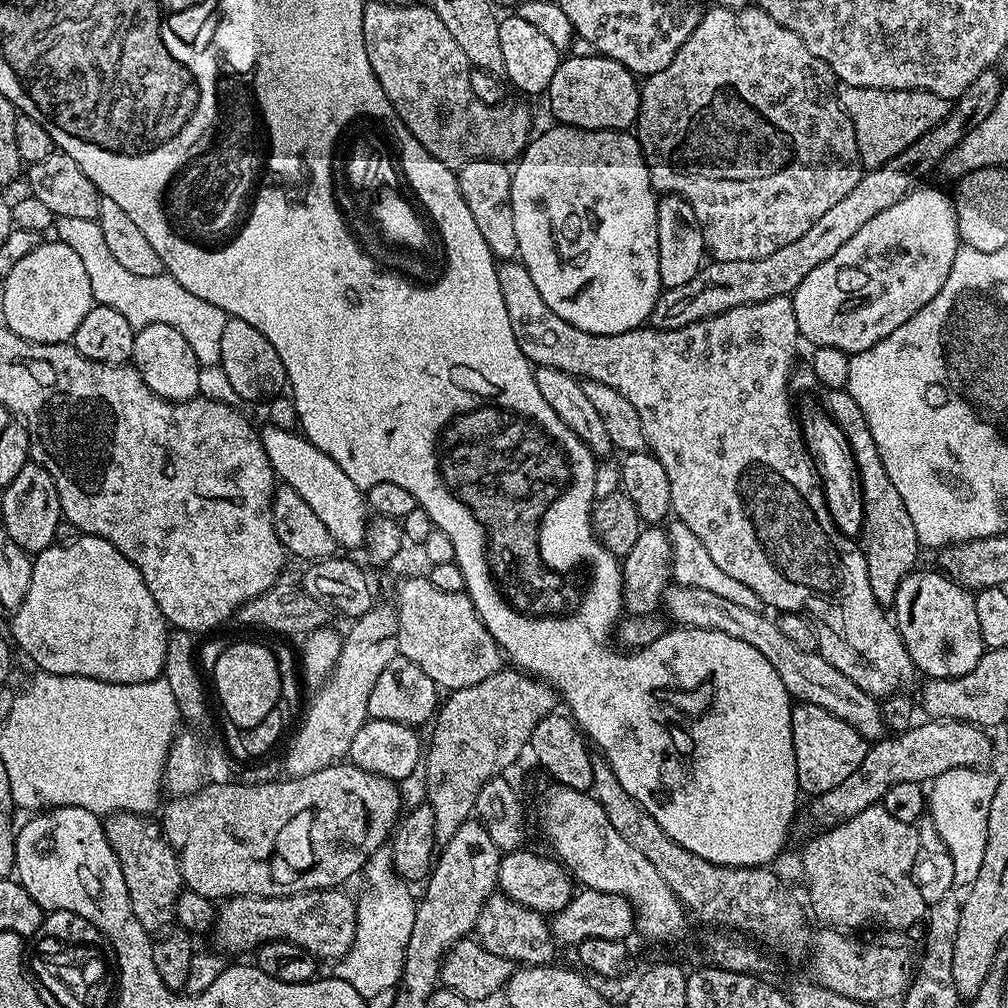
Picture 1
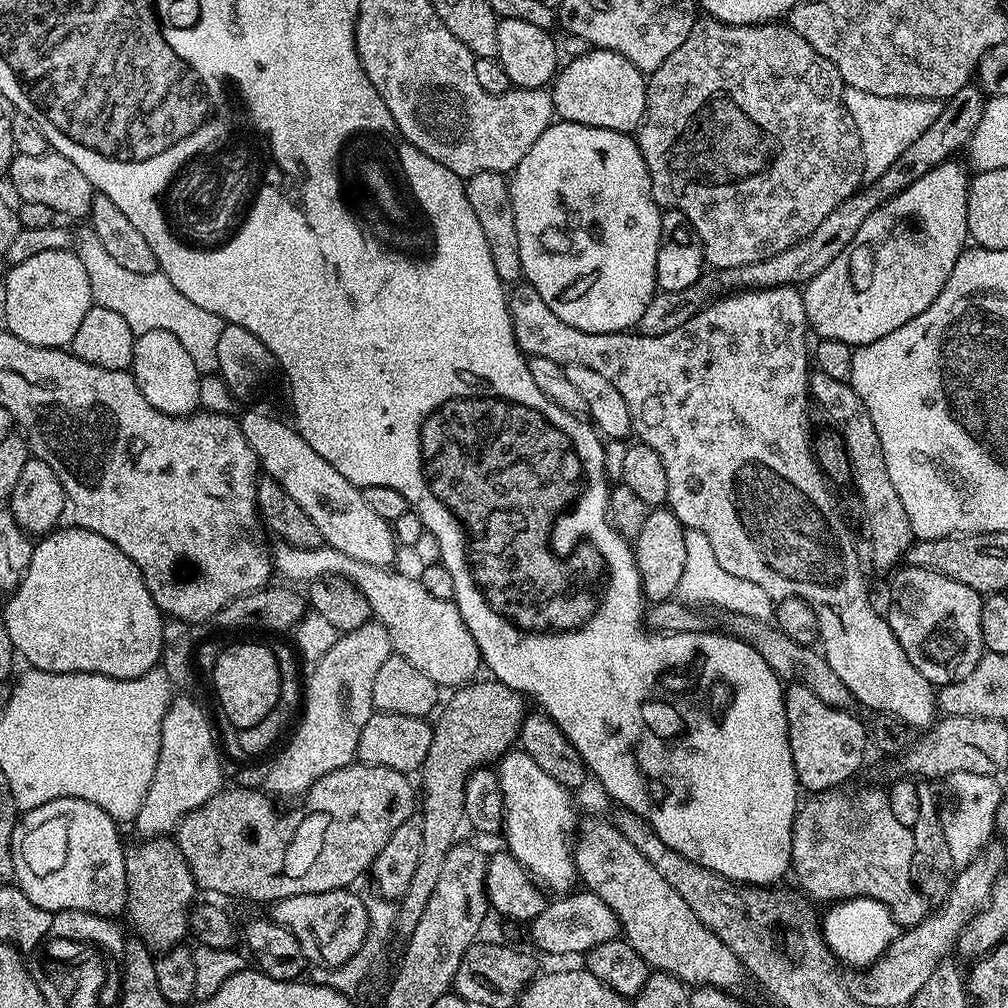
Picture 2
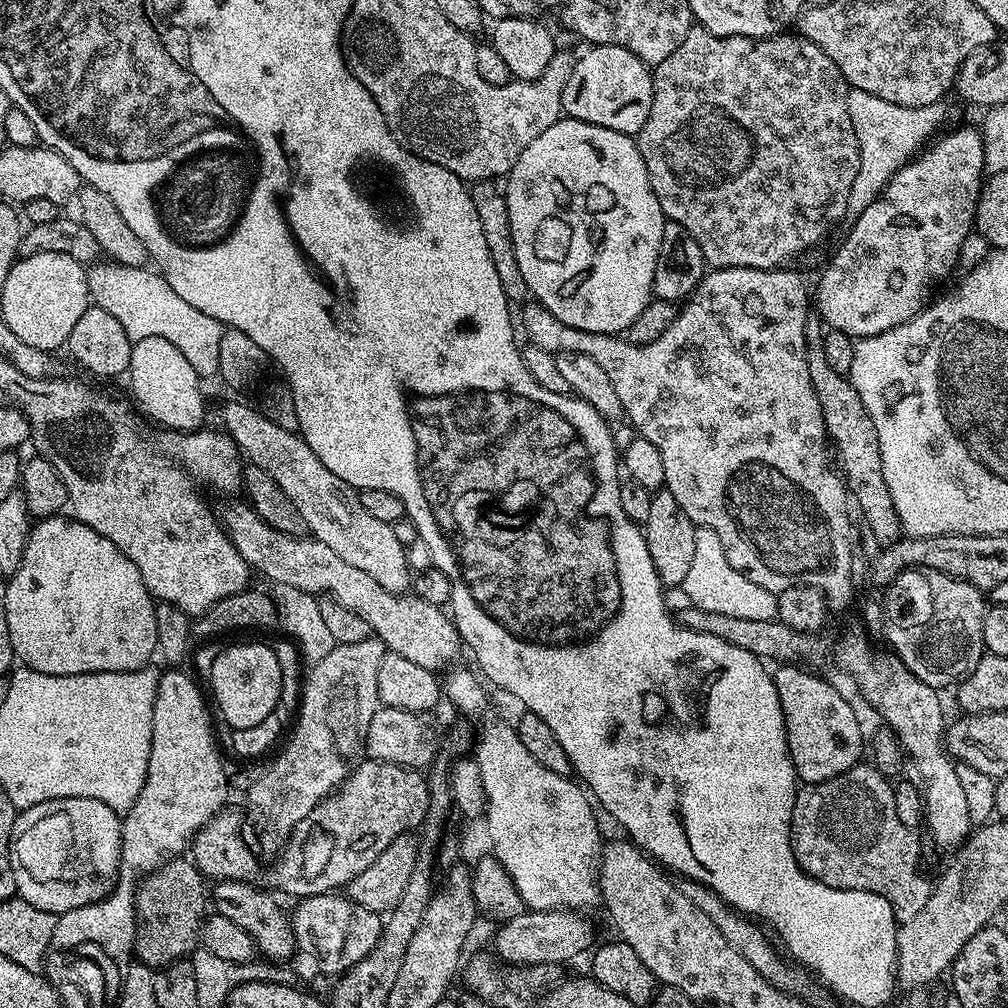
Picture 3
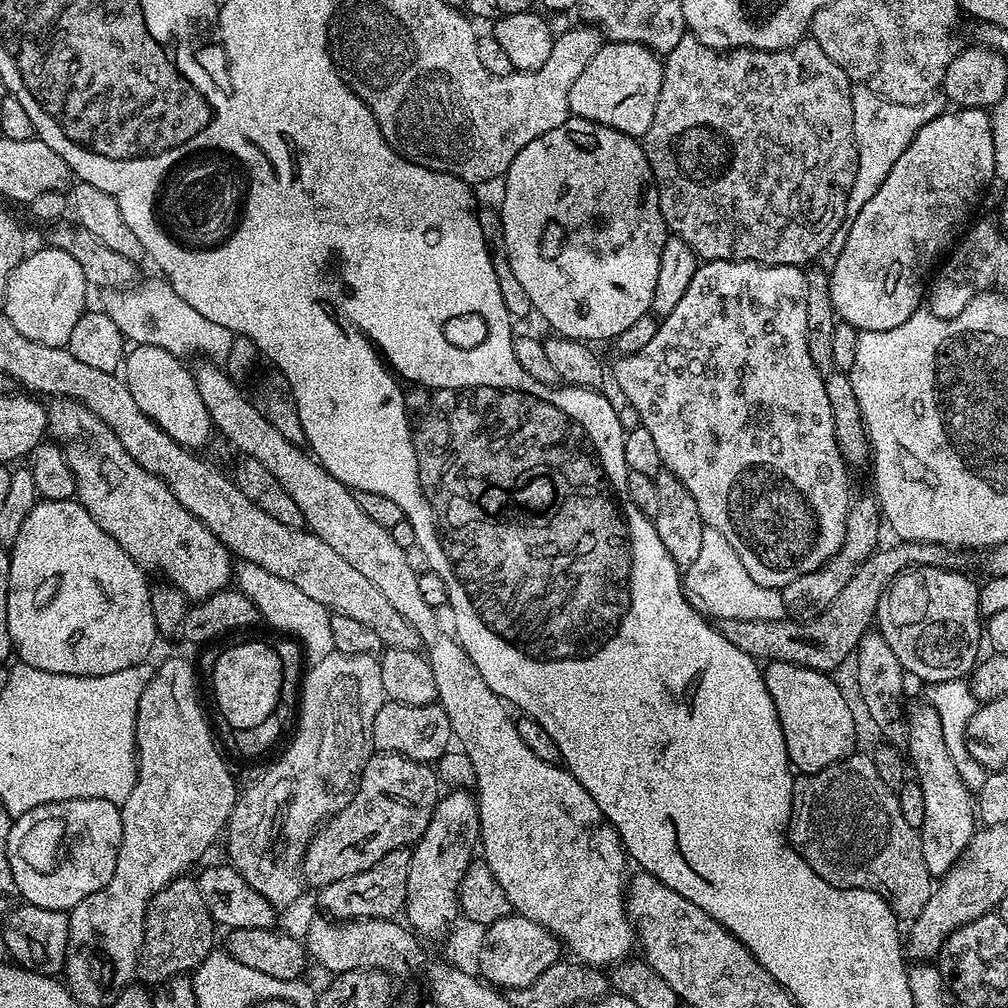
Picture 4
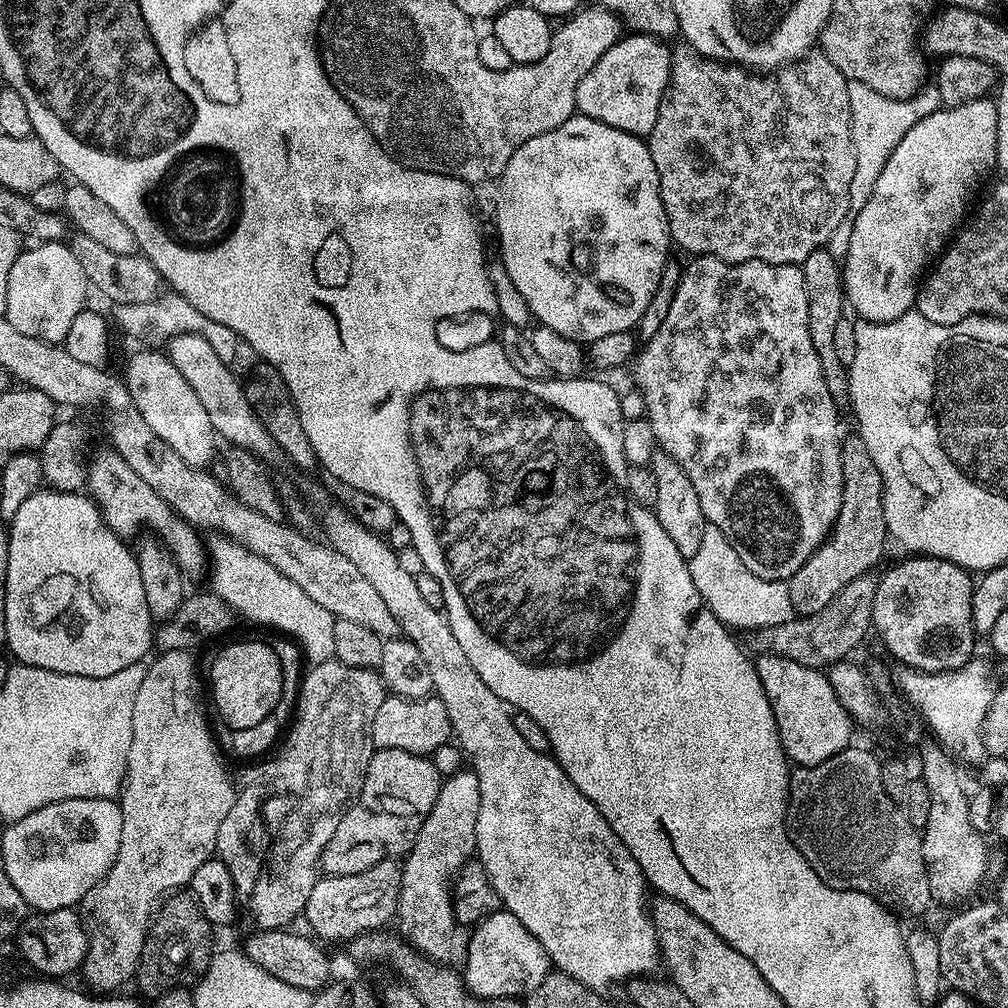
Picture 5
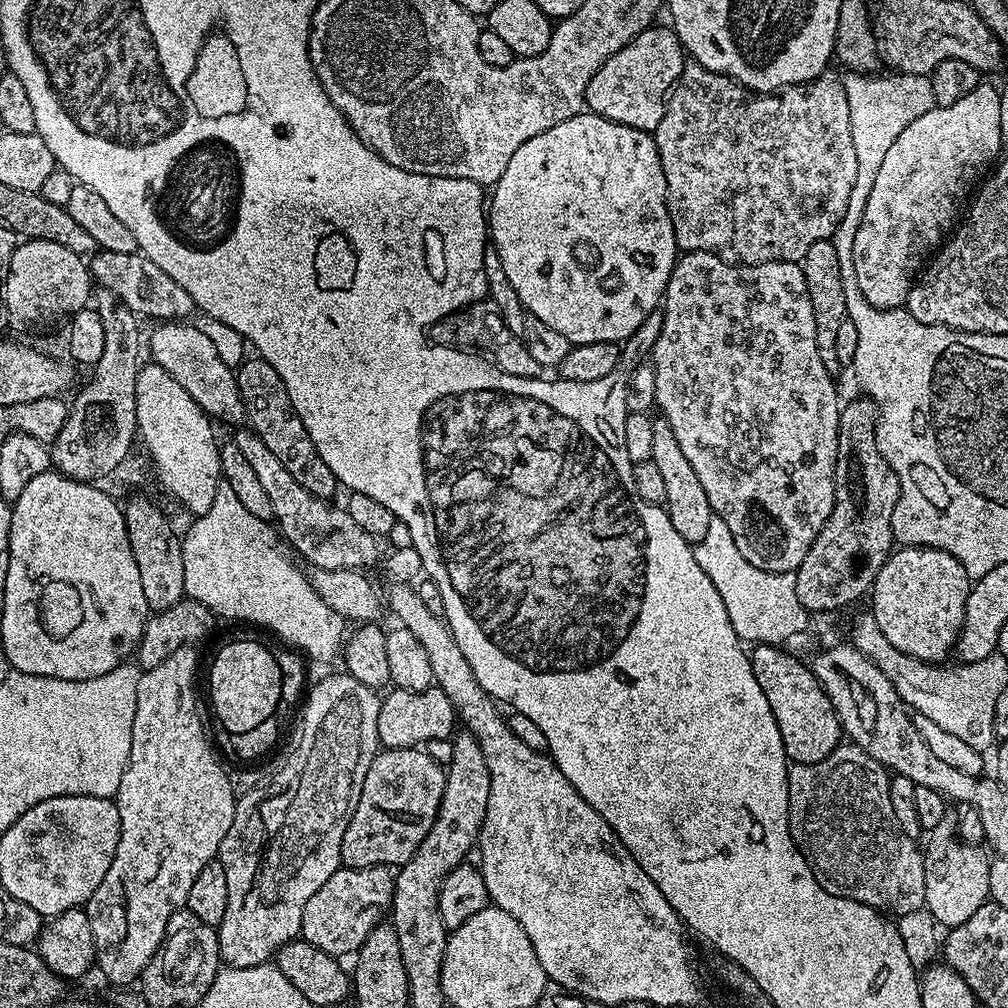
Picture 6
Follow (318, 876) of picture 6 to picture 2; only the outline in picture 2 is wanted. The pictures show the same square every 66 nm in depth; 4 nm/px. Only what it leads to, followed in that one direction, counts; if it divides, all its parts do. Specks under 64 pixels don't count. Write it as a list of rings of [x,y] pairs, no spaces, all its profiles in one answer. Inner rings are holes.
[[[369,622],[358,626],[358,630],[340,634],[325,656],[314,664],[312,677],[306,680],[302,692],[304,717],[301,718],[288,749],[273,762],[272,769],[264,780],[263,787],[273,797],[299,797],[326,774],[345,768],[357,759],[362,726],[366,726],[374,711],[374,678],[378,675],[382,662],[393,655],[386,626],[379,622]]]

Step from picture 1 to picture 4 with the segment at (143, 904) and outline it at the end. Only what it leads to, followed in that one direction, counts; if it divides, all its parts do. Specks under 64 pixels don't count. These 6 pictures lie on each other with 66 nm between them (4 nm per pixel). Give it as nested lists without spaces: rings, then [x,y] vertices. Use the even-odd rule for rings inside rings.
[[[191,875],[171,880],[148,904],[144,923],[144,941],[140,951],[138,976],[145,985],[155,986],[175,976],[191,973],[214,951],[214,921]]]

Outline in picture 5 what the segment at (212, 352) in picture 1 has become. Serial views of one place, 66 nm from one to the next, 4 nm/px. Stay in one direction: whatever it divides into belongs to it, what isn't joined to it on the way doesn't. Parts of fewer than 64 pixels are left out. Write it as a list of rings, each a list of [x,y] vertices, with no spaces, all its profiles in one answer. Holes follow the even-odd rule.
[[[175,294],[166,296],[150,302],[119,305],[115,309],[117,322],[128,335],[133,336],[136,340],[141,340],[140,344],[144,346],[164,346],[178,334],[196,332],[202,338],[206,338],[206,342],[210,342],[210,346],[214,346],[214,350],[217,352],[218,358],[222,358],[222,362],[226,362],[230,366],[235,365],[236,355],[239,354],[240,348],[242,349],[242,341],[236,332],[230,330],[230,326],[222,326],[222,322],[214,322],[214,318],[206,318],[206,314],[194,310],[194,306],[190,306],[190,302],[186,302],[186,298]]]

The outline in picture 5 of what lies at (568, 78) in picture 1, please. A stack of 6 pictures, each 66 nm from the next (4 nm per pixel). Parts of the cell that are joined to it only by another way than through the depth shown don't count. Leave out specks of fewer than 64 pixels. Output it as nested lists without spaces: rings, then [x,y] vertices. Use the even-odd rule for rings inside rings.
[[[624,34],[617,40],[614,46],[610,46],[610,50],[606,50],[606,54],[602,54],[602,58],[598,58],[598,62],[594,62],[594,67],[590,69],[582,78],[582,82],[578,82],[578,90],[576,91],[576,112],[581,116],[589,116],[598,122],[602,122],[606,126],[614,126],[623,132],[629,132],[641,138],[647,138],[650,130],[654,130],[654,122],[658,122],[658,110],[660,103],[664,97],[664,91],[668,89],[668,79],[670,78],[670,70],[672,69],[672,52],[667,48],[663,39],[646,36],[643,34]]]

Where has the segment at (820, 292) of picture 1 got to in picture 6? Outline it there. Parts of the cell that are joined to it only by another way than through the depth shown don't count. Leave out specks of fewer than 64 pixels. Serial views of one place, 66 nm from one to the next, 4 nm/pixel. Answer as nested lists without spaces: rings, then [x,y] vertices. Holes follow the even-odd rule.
[[[982,82],[970,90],[966,98],[958,98],[954,106],[933,106],[928,113],[914,118],[891,143],[879,167],[874,186],[871,187],[866,208],[862,212],[861,225],[854,237],[854,265],[858,274],[855,291],[860,293],[862,300],[870,302],[870,306],[902,308],[907,305],[908,291],[912,288],[914,277],[925,267],[929,257],[943,245],[957,223],[956,204],[963,205],[969,199],[974,185],[981,179],[980,171],[984,167],[987,169],[1001,155],[1000,143],[1005,143],[1006,137],[1002,134],[1000,93],[999,87]]]

